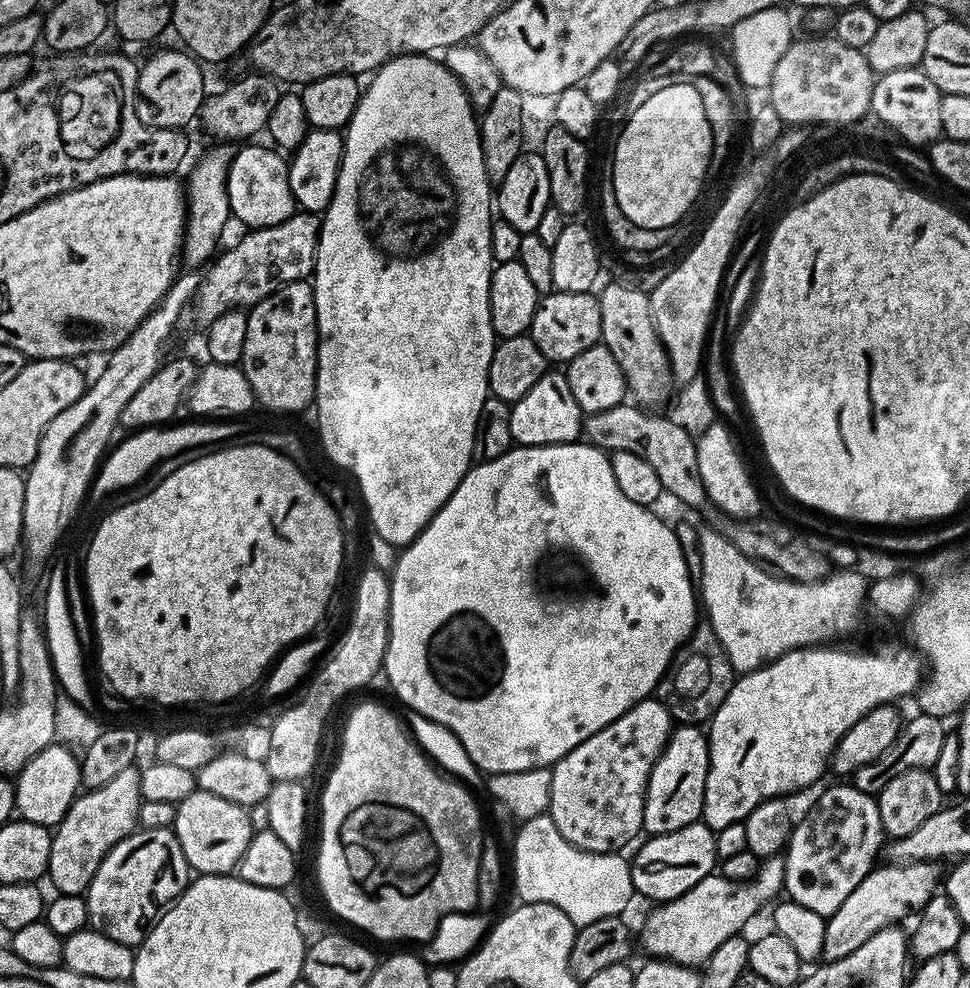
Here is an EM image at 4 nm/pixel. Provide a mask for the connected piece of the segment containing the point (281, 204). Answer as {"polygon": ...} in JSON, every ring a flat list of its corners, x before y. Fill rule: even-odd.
{"polygon":[[275,147,244,148,237,151,228,167,228,205,245,229,265,228,295,216,298,205,290,188,288,160],[280,155,280,156,279,156]]}

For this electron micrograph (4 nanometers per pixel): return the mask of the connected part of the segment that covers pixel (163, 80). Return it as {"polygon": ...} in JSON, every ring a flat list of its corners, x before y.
{"polygon":[[179,50,180,52,156,52,149,58,145,64,139,65,140,76,136,80,136,91,139,99,144,100,150,107,158,112,158,117,152,120,155,127,160,128,178,128,183,129,184,124,188,124,191,120,195,121,200,115,201,105,206,99,206,91,204,92,204,72,201,61,197,60,191,52,187,50]]}

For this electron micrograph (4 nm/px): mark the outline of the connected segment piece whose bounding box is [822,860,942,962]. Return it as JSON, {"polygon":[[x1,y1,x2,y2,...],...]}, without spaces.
{"polygon":[[930,860,913,864,884,862,873,868,872,872,866,874,866,878,862,878,862,882,858,882,858,887,846,897,846,902,842,902,842,906,838,906,838,910,834,910,834,914,827,917,826,938,822,942,823,959,827,962,838,962,838,958,847,958,849,954,854,954,854,950,858,950,858,946,862,946,862,942,866,942,866,938,874,938,878,930,899,925,904,922,900,920,906,919,911,912,919,913,926,907,928,900,937,895,941,887,942,868,941,872,940,868,939,863]]}

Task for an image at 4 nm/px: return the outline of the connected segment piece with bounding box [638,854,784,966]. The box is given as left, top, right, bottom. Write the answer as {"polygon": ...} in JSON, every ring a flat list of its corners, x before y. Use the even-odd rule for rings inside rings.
{"polygon":[[780,854,763,857,759,870,750,880,729,880,723,874,707,876,698,882,698,886,686,890,686,894,653,907,656,909,645,918,640,928,639,947,641,944,649,957,658,960,702,966,710,954,726,942,726,938,741,935,745,931,743,928,755,918,756,911,764,907,767,909,783,892,784,858]]}

